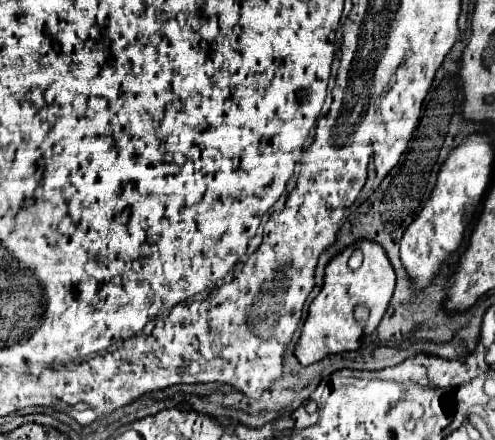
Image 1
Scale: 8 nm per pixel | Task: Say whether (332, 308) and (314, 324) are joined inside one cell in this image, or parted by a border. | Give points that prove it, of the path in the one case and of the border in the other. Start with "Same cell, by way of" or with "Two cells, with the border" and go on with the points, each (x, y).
Same cell, by way of (320, 313)

